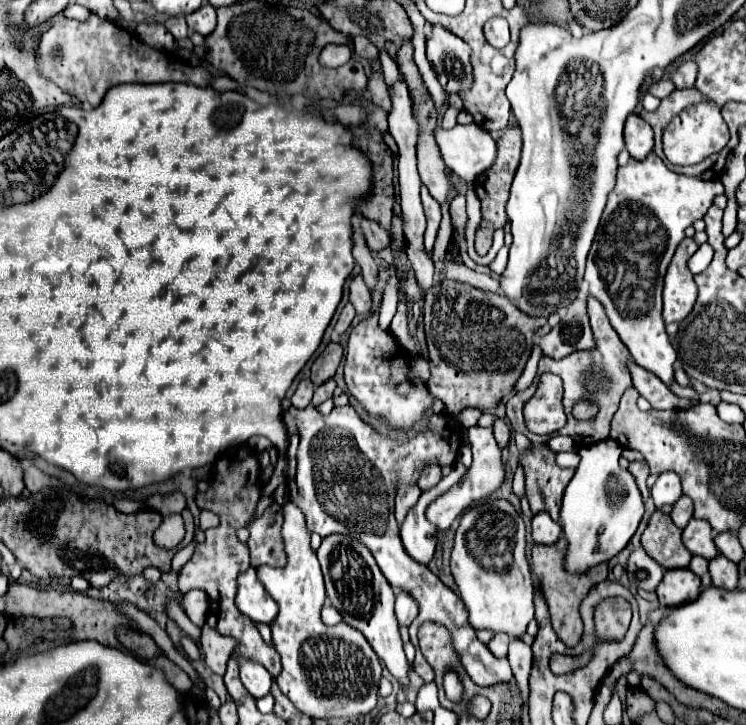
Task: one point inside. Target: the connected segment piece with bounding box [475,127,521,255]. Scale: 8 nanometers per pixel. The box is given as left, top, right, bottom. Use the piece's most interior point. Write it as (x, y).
(492, 187)

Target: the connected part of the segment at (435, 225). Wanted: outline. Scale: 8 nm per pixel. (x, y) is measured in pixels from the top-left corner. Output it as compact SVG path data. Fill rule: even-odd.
M421 187L421 201L423 201L423 207L425 207L425 217L427 217L425 249L427 249L427 253L431 253L433 251L433 245L435 245L435 239L437 239L439 225L441 225L441 207L431 197L431 193L427 191L427 187Z

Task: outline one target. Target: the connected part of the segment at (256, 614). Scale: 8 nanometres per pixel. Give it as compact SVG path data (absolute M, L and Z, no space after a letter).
M253 567L239 575L235 603L237 609L255 623L271 623L273 617L277 615L277 605L273 597L263 589L263 585L259 585Z

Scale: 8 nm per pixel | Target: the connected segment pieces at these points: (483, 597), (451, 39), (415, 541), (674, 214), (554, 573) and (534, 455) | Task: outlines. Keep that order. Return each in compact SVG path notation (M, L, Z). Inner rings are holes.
M497 499L463 515L455 533L451 573L475 629L509 633L511 637L521 637L527 631L535 613L535 585L525 557L525 523L509 501Z
M429 23L431 35L427 37L427 59L447 93L459 93L471 87L471 63L469 45L455 37L443 25Z
M455 463L453 471L443 477L435 487L427 489L421 493L415 509L411 509L411 513L407 513L403 525L401 525L401 539L403 539L403 547L405 551L419 563L429 563L429 559L433 557L435 551L435 525L431 525L431 521L427 521L425 511L427 507L441 497L447 489L451 489L463 475L465 475L465 467Z
M653 151L643 161L629 159L629 163L625 167L619 167L619 171L617 171L617 185L609 193L609 201L607 201L607 207L605 207L603 219L601 219L603 225L599 225L593 247L587 257L585 281L589 283L589 295L595 297L597 301L601 301L611 327L617 331L621 341L627 345L633 361L637 365L641 365L643 369L647 369L649 373L655 373L655 377L659 377L667 387L675 381L673 363L677 359L677 353L669 341L669 335L665 333L665 323L661 319L663 277L665 277L667 265L669 265L677 245L685 237L685 229L707 213L707 209L713 203L713 197L719 193L723 193L721 181L703 181L697 177L673 173ZM635 203L639 207L647 209L659 225L609 225L609 219L621 219L621 217L627 219L631 215L631 207Z
M563 537L555 545L535 545L533 553L531 553L531 571L537 577L541 593L545 597L547 605L549 605L553 631L557 633L557 637L567 647L575 647L579 643L581 633L583 633L583 621L581 621L581 615L579 615L579 605L581 605L581 601L585 597L585 591L589 593L593 585L607 579L607 563L601 563L595 569L589 569L587 573L571 575L571 573L565 573L565 569L563 569L565 549L567 549L567 541ZM565 577L567 577L567 593L565 593Z
M547 445L525 451L519 465L525 471L525 489L531 511L547 511L553 521L559 521L561 497L573 477L573 469L561 469L555 463L555 453Z

